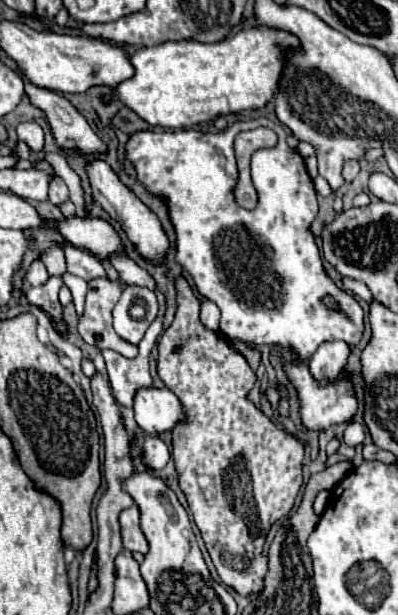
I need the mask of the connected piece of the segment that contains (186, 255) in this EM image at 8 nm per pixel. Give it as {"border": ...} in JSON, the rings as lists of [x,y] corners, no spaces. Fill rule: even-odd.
{"border":[[[258,117],[258,119],[250,119],[250,121],[238,121],[234,123],[232,127],[228,127],[226,131],[220,131],[220,133],[202,133],[202,131],[196,131],[196,129],[182,129],[182,131],[136,131],[134,135],[128,137],[126,141],[126,159],[134,165],[136,169],[136,179],[142,183],[142,187],[162,199],[166,203],[166,209],[168,209],[168,219],[176,231],[176,261],[182,265],[182,269],[186,269],[194,279],[196,279],[196,289],[202,297],[214,301],[222,313],[222,319],[220,319],[220,329],[224,335],[228,335],[230,339],[238,339],[238,341],[244,341],[244,343],[250,343],[254,347],[260,347],[260,345],[278,345],[286,351],[290,351],[292,355],[296,355],[300,361],[308,361],[316,347],[324,341],[346,341],[348,345],[358,345],[358,341],[362,339],[362,331],[364,331],[364,311],[362,307],[358,305],[356,297],[348,295],[346,291],[338,289],[334,285],[334,281],[330,279],[330,275],[326,273],[324,265],[322,265],[322,257],[320,257],[320,249],[316,245],[316,239],[312,235],[312,223],[314,219],[318,217],[318,201],[316,201],[316,191],[314,191],[314,183],[306,171],[306,165],[304,165],[304,159],[300,157],[298,151],[290,149],[286,145],[286,133],[282,129],[282,125],[266,119],[266,117]],[[254,127],[270,127],[276,135],[278,135],[278,143],[276,147],[270,147],[270,149],[258,149],[254,155],[252,155],[252,183],[254,183],[254,189],[258,193],[258,205],[254,209],[244,209],[240,207],[236,201],[234,201],[234,185],[236,185],[236,179],[238,179],[238,171],[236,171],[236,159],[234,159],[234,149],[232,149],[232,143],[234,143],[234,137],[240,133],[240,131],[246,131],[246,129],[254,129]],[[332,295],[334,301],[336,301],[336,307],[326,307],[324,305],[324,297]]]}

